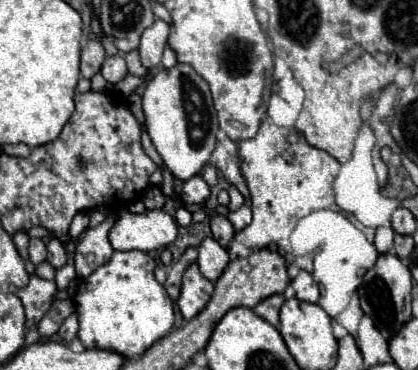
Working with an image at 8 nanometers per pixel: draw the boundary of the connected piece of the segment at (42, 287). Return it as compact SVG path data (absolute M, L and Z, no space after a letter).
M35 274L31 276L31 280L25 288L17 290L17 296L23 300L23 306L25 306L27 328L39 324L39 320L51 308L51 302L53 302L57 291L54 280L43 280Z

